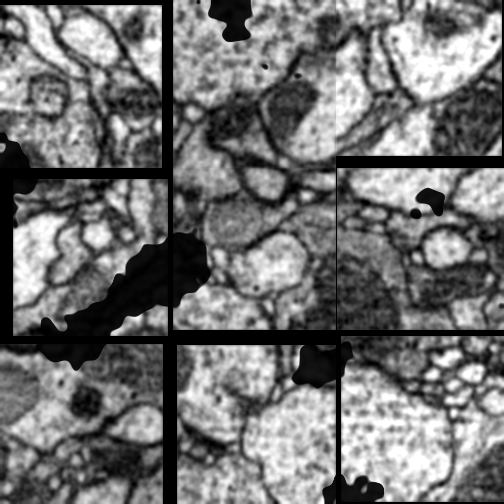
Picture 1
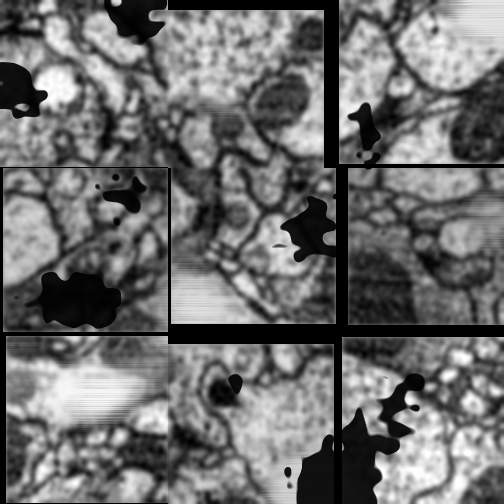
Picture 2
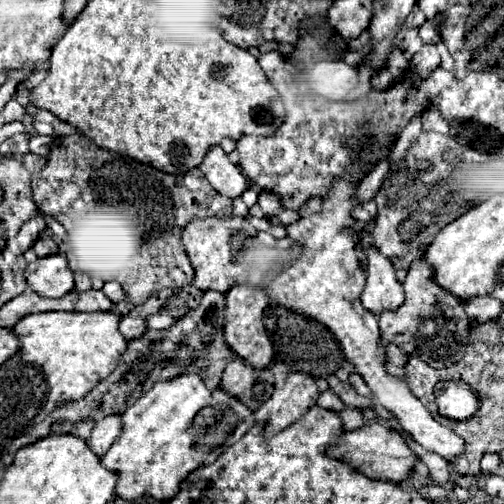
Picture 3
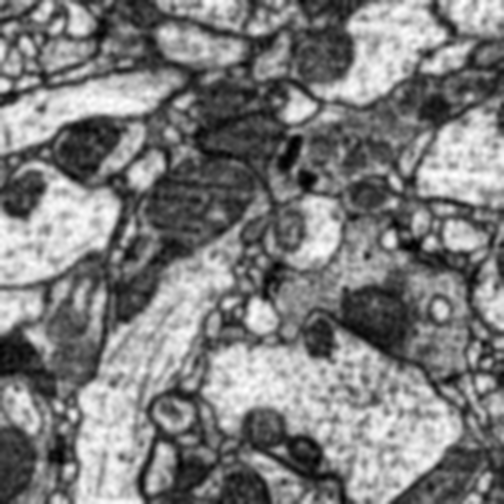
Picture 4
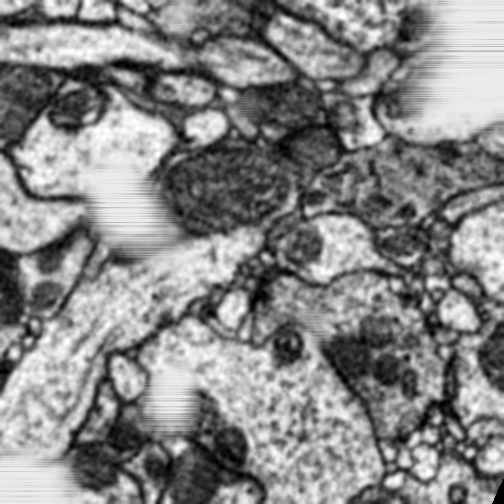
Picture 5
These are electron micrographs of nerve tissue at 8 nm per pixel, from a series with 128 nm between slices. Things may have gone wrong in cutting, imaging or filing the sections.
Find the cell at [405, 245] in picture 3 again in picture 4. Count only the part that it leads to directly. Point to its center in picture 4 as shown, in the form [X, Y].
[69, 340]

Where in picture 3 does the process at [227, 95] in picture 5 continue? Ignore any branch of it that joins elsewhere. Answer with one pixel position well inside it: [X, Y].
[326, 399]

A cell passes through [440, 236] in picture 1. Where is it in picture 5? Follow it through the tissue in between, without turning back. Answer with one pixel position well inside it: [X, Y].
[455, 311]

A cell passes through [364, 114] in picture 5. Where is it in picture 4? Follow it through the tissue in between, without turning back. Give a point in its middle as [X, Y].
[288, 101]

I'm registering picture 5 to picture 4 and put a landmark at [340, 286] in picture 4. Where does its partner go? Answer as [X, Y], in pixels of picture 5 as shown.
[322, 316]

